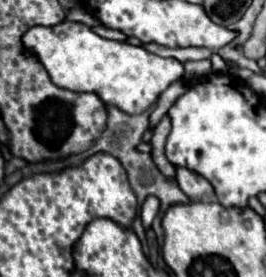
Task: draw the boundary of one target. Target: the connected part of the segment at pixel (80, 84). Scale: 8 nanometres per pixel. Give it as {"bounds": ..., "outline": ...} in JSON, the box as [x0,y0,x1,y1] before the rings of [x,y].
{"bounds":[22,20,184,112],"outline":[[[68,20],[54,26],[30,28],[22,36],[22,46],[24,54],[32,54],[46,68],[56,86],[72,92],[94,92],[104,104],[122,108],[124,112],[144,112],[184,74],[184,66],[176,58],[160,58],[144,48],[104,40],[86,24]]]}

